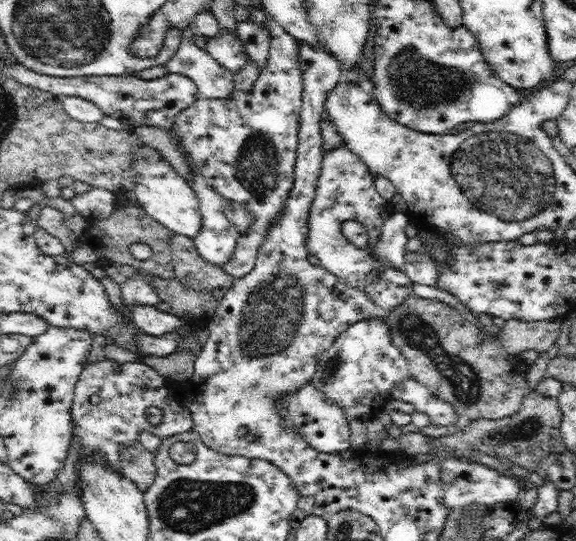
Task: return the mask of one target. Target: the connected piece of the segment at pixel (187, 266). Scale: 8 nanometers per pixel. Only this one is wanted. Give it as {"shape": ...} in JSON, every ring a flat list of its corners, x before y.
{"shape":[[171,231,169,250,174,266,175,278,187,288,209,290,223,288,227,290,237,279,225,272,220,266,207,262,197,252,192,238,177,235]]}

